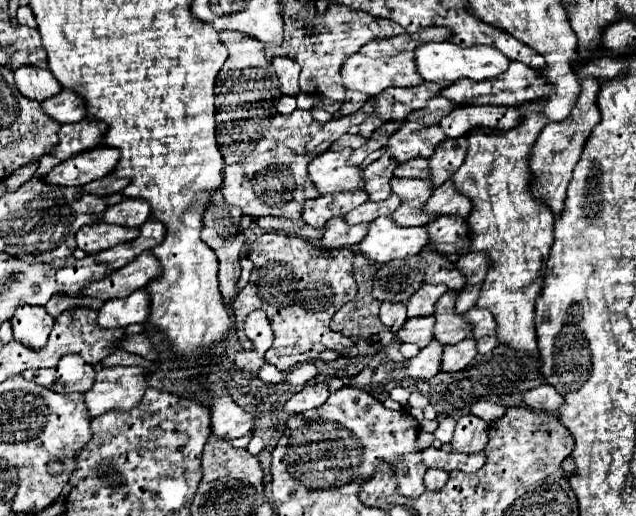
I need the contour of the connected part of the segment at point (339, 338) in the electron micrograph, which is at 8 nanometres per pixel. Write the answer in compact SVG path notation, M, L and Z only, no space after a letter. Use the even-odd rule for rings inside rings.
M265 233L249 245L247 257L255 263L255 267L249 285L235 297L235 327L237 331L243 331L245 317L255 309L263 309L267 313L275 335L273 347L265 353L267 363L287 371L293 365L315 361L317 353L325 349L335 349L343 357L357 355L351 339L329 329L331 317L357 295L351 249L321 249L299 237Z

